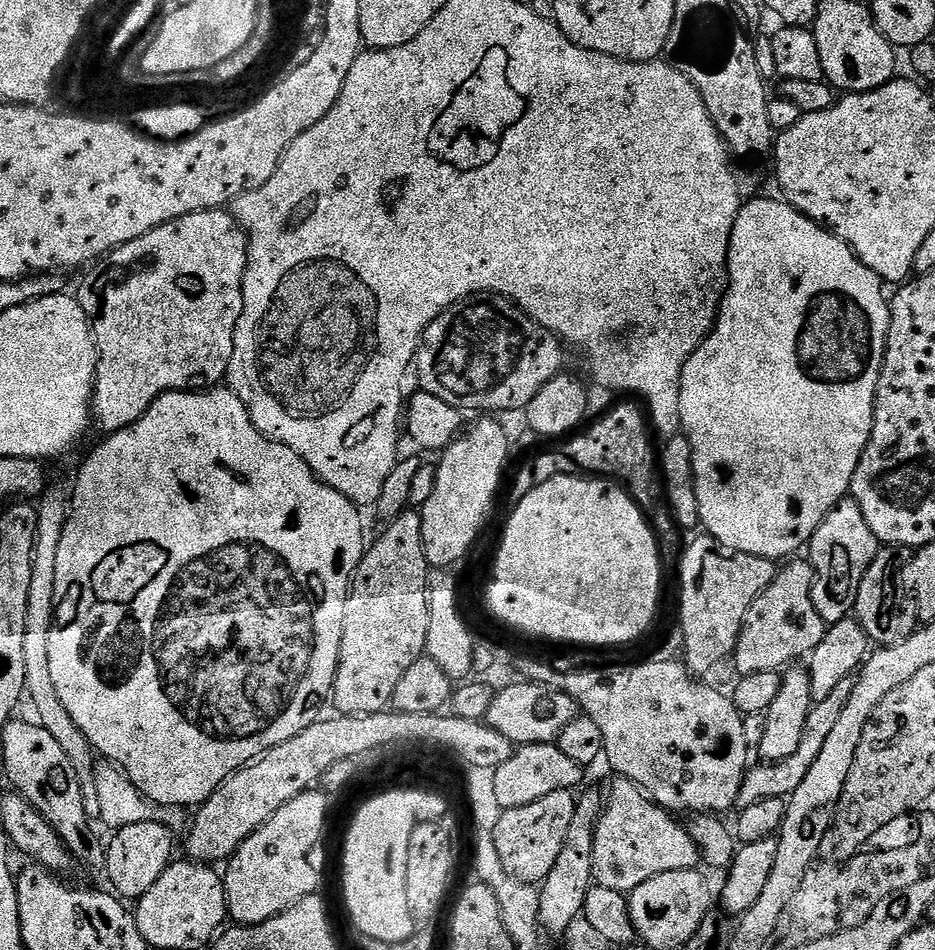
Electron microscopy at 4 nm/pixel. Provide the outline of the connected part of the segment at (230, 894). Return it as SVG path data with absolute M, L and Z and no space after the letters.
M323 791L317 796L302 793L298 798L286 802L264 823L227 861L228 872L223 873L224 893L228 899L228 916L237 925L261 924L291 908L303 896L319 893L324 880L324 867L328 864L328 852L324 849L324 835L328 828L328 800Z

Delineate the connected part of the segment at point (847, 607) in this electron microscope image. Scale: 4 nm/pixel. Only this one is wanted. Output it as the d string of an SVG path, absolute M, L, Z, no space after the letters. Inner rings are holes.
M845 498L837 508L830 510L830 514L826 514L822 526L818 526L810 541L810 563L816 572L812 583L812 601L814 610L818 610L825 625L837 624L853 615L858 586L862 586L862 578L866 578L866 570L870 570L881 547L874 530L866 526L866 518L862 518L862 510L856 500Z

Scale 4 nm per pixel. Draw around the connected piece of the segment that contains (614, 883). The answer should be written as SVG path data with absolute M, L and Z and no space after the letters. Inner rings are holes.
M623 778L613 781L594 834L595 883L606 886L606 890L631 894L642 882L658 874L696 868L701 863L700 848L673 813L655 804L634 781Z

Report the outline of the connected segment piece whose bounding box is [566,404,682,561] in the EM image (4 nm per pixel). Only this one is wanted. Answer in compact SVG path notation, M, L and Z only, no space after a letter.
M632 404L618 405L601 420L594 421L592 425L589 423L583 430L577 431L567 441L569 444L566 445L566 451L581 473L596 478L611 478L623 485L628 495L640 505L641 512L648 517L656 534L661 557L665 561L675 561L682 552L682 529L672 517L672 509L668 507L658 456L655 451L652 453L652 440L648 437L650 424L645 413L641 412Z

